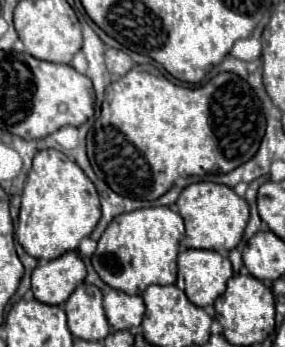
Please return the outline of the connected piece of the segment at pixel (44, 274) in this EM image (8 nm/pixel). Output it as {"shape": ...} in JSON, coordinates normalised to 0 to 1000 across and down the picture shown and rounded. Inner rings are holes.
{"shape":[[[228,726],[193,749],[144,755],[116,778],[116,847],[137,870],[214,882],[249,853],[249,841],[298,807],[298,790],[298,761],[277,726]]]}

